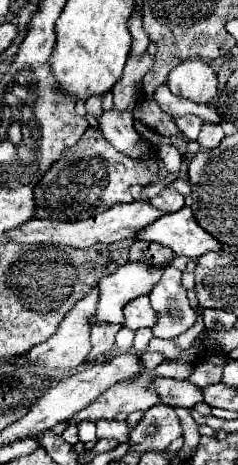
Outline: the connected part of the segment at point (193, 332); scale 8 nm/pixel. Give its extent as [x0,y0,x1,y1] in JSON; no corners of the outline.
[174,314,205,350]

